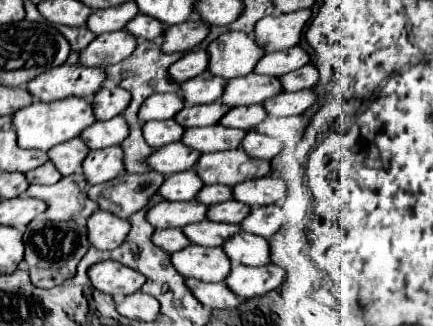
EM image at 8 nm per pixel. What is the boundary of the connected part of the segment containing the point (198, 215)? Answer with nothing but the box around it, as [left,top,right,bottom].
[148,200,208,228]

